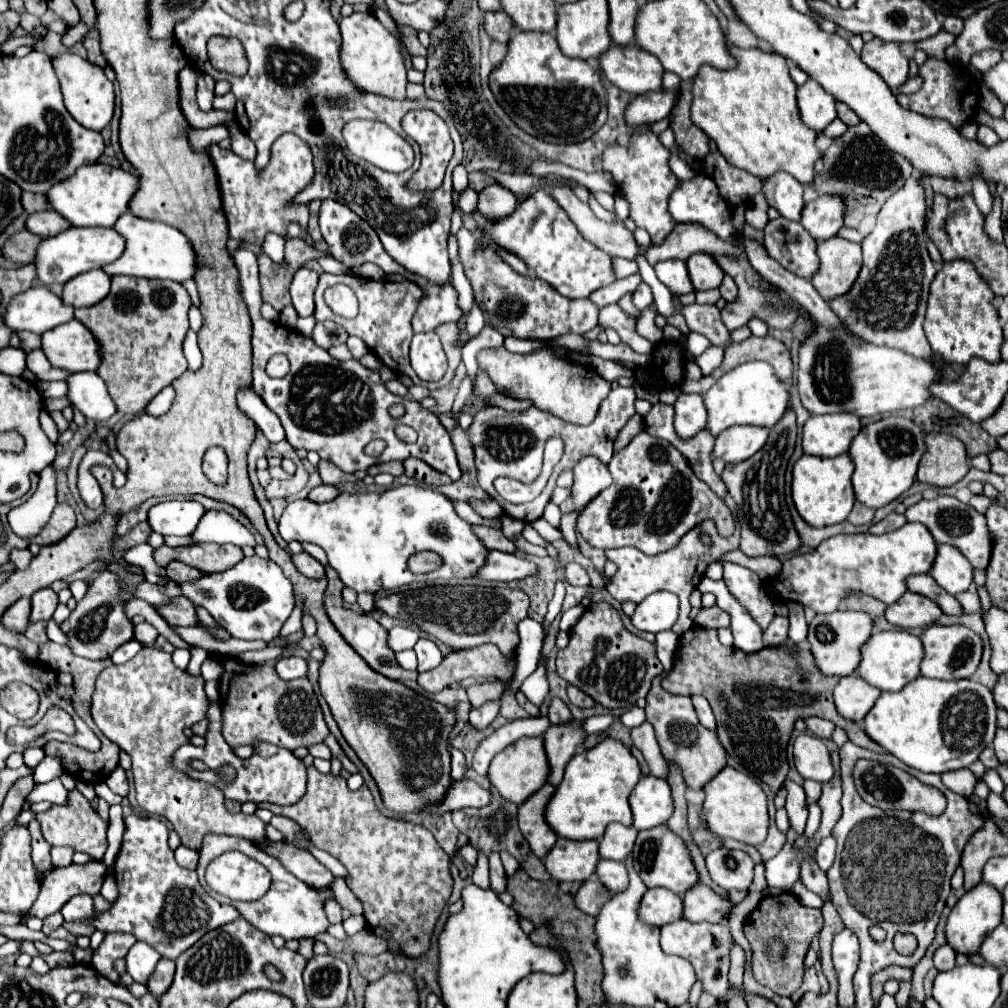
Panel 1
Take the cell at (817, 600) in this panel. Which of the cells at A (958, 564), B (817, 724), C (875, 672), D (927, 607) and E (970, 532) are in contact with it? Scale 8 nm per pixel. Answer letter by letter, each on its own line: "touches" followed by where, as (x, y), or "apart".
A: touches (934, 558)
B: apart
C: apart
D: touches (897, 599)
E: touches (927, 528)

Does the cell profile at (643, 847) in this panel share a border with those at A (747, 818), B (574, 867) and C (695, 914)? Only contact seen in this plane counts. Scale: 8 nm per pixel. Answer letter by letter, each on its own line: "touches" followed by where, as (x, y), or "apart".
A: apart
B: apart
C: touches (690, 888)

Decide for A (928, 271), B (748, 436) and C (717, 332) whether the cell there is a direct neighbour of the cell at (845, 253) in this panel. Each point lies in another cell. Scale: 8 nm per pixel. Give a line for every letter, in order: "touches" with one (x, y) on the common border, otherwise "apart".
A: touches (856, 278)
B: apart
C: apart

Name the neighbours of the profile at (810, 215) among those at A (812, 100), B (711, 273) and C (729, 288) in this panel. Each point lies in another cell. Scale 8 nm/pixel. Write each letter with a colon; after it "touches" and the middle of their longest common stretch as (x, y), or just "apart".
A: apart
B: apart
C: apart

